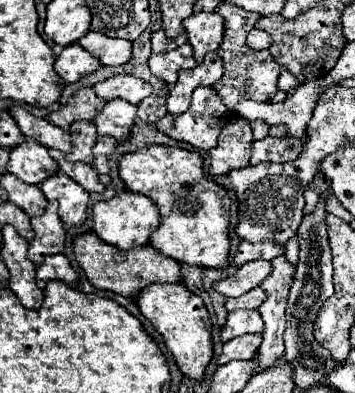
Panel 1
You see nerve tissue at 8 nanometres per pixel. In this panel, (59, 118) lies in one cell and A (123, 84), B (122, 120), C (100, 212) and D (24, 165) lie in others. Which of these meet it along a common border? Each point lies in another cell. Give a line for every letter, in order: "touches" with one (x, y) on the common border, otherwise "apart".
A: touches (97, 95)
B: touches (99, 111)
C: apart
D: apart

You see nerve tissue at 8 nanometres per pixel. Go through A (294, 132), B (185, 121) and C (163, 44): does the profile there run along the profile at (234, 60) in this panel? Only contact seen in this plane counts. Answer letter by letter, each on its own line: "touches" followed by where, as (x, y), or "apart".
A: touches (249, 99)
B: touches (221, 99)
C: apart

